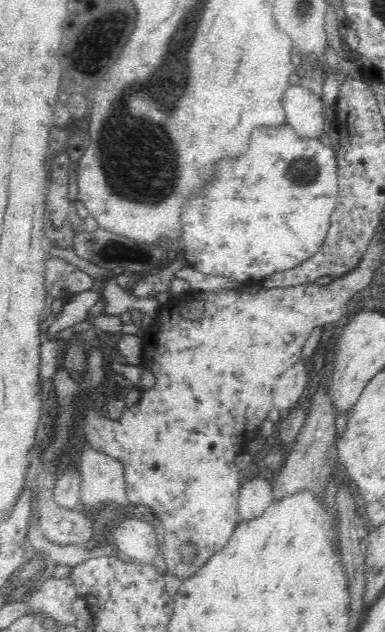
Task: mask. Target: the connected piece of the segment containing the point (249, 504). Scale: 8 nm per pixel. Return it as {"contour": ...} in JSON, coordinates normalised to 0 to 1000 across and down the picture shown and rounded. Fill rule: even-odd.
{"contour":[[[696,753],[639,759],[621,774],[618,805],[629,824],[681,815],[706,793],[709,772]]]}

